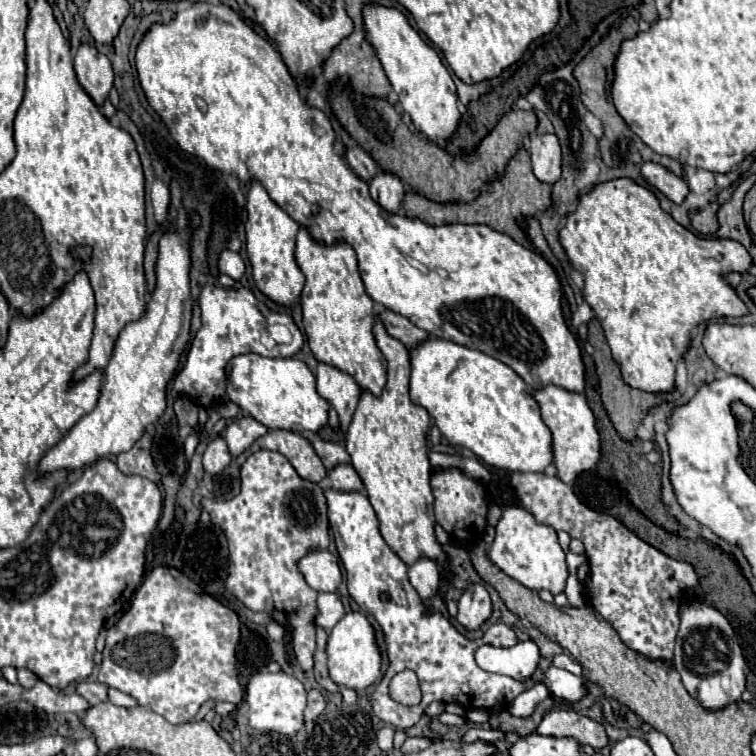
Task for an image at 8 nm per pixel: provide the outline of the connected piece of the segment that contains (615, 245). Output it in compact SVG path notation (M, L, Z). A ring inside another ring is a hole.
M620 177L620 179L598 183L598 185L592 187L590 193L580 195L576 211L572 211L572 213L566 215L564 227L560 229L558 239L560 239L560 245L566 251L572 267L584 275L584 289L582 289L584 301L594 309L594 315L600 321L604 337L606 337L606 341L608 341L608 345L612 349L612 357L618 363L618 367L622 371L622 377L624 377L624 381L630 387L636 387L636 389L642 389L642 391L654 391L654 393L658 393L658 391L672 391L674 389L676 361L688 349L692 329L698 323L702 323L702 321L710 321L710 319L716 319L716 317L742 317L742 315L748 313L746 305L738 299L738 295L734 293L734 289L728 283L724 283L724 277L722 277L722 273L726 273L726 271L738 271L738 273L750 271L752 269L752 261L750 261L748 251L738 241L732 241L732 239L704 239L704 237L696 237L692 231L688 231L686 227L682 227L680 223L676 223L670 213L662 211L656 195L648 187L642 187L642 185L638 185L636 181L632 181L628 177Z

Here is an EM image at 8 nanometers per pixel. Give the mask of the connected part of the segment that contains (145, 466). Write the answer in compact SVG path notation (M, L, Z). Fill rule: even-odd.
M144 433L142 439L128 453L120 453L116 457L118 469L126 475L140 475L140 477L146 477L146 479L158 483L162 477L154 465L150 449L152 449L152 435Z

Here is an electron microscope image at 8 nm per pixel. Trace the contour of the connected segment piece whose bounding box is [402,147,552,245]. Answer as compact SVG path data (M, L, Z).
M520 147L518 153L508 161L504 173L498 179L490 181L488 185L484 185L480 189L478 199L474 199L470 203L434 203L434 201L428 201L424 195L408 191L404 195L404 201L402 201L402 211L408 217L418 217L418 219L422 219L424 223L430 223L430 225L486 223L492 229L510 235L514 241L528 245L528 237L524 235L522 227L518 225L518 219L548 209L552 205L550 193L552 193L552 185L536 179L536 175L532 173L532 167L530 167L530 155L524 147Z

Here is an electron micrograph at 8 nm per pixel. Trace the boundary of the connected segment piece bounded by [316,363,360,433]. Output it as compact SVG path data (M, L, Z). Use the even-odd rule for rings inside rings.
M320 363L316 371L316 389L336 409L340 429L346 433L360 399L360 387L356 381L350 375Z

